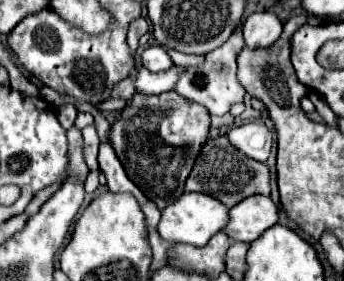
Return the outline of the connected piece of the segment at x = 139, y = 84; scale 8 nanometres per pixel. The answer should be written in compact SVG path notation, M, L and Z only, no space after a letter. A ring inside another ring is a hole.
M139 67L131 73L135 81L135 95L159 95L165 91L171 91L175 85L175 79L179 77L179 67L171 67L165 73L151 73L145 67Z

